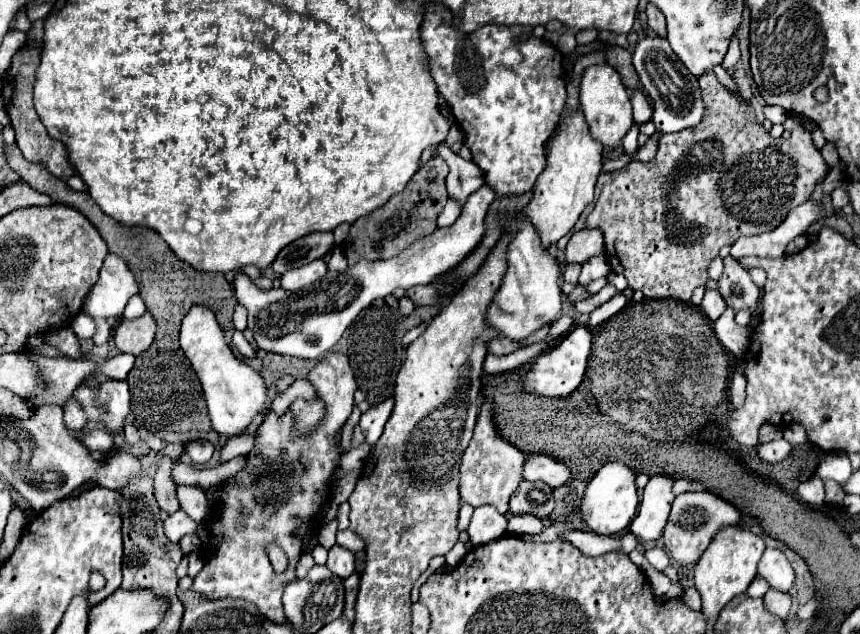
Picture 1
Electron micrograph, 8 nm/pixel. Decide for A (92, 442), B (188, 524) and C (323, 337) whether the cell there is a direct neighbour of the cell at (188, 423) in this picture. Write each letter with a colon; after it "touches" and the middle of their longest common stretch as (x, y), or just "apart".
A: apart
B: apart
C: touches (234, 292)

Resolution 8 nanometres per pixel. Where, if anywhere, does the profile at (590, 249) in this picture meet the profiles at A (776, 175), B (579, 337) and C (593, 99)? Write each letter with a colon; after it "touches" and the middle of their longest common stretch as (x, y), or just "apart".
A: touches (601, 235)
B: apart
C: apart

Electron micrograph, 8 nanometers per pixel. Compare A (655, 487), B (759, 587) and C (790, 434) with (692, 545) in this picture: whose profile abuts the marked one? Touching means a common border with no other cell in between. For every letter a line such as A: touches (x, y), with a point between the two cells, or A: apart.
A: touches (668, 517)
B: apart
C: apart

